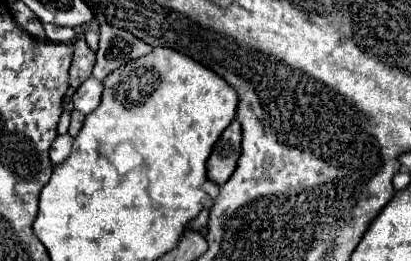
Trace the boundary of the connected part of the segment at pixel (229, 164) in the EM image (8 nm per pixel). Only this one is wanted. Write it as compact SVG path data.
M233 119L211 151L211 157L207 161L207 177L219 185L227 183L233 171L237 169L239 155L241 155L241 123Z

